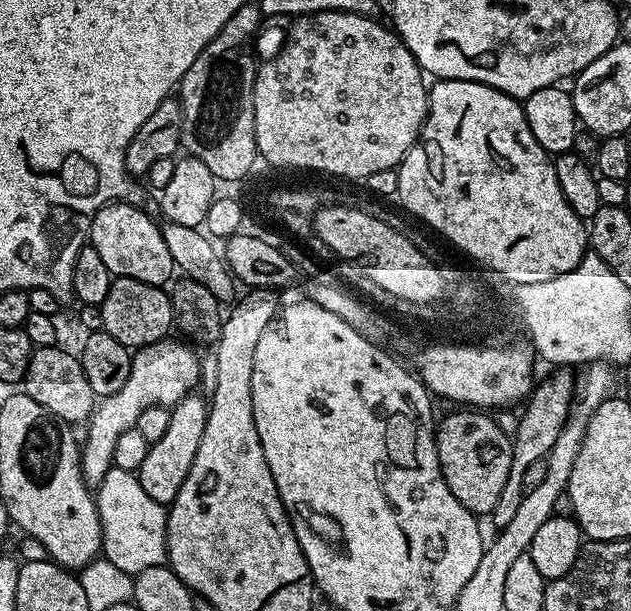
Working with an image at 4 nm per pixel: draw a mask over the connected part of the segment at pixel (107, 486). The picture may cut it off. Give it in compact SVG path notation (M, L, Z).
M112 467L97 485L99 521L103 531L102 555L113 566L132 574L149 570L149 566L167 564L167 508L148 507L148 512L135 512L137 476L135 472Z

